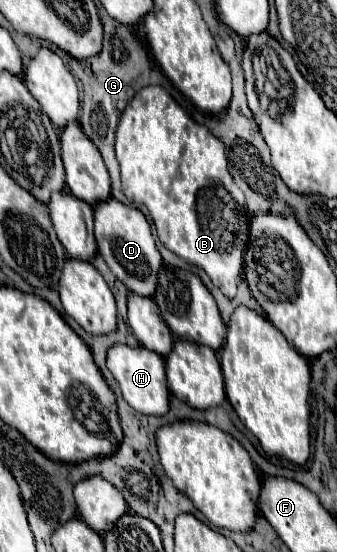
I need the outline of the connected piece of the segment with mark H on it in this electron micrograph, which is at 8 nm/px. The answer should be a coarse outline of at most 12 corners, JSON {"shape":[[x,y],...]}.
{"shape":[[114,344],[108,370],[140,414],[168,410],[164,358]]}

